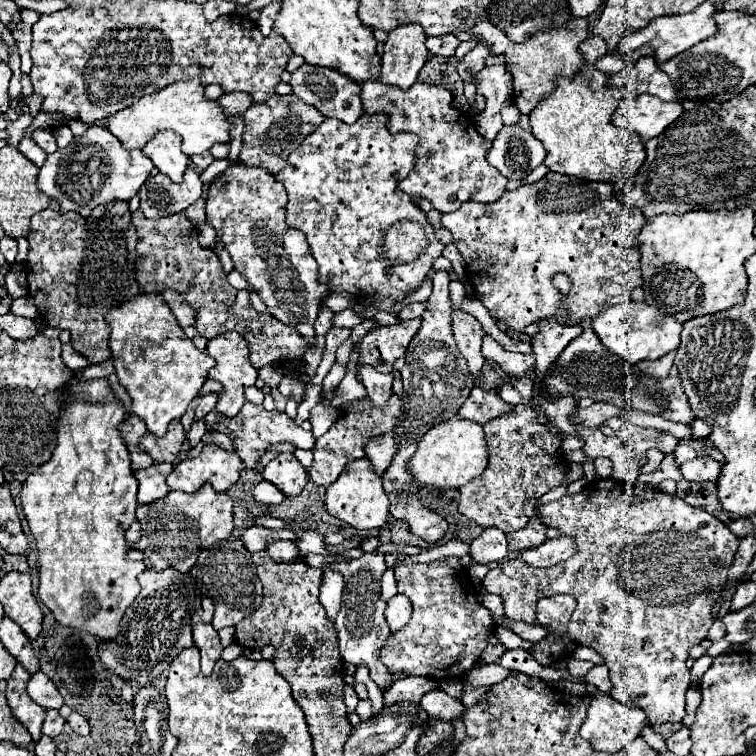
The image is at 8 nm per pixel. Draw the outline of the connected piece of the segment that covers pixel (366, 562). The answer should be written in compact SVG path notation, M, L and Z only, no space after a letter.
M363 553L357 561L331 561L329 569L335 569L345 577L345 589L341 599L341 611L335 619L339 651L343 661L351 665L367 665L371 679L381 691L387 691L393 685L393 675L379 661L379 651L385 645L385 639L391 635L389 625L385 623L385 601L381 599L381 575L385 573L385 555L383 553Z

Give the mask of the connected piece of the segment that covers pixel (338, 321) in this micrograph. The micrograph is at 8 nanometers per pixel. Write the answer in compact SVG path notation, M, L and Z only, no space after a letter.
M345 309L345 311L341 311L341 313L337 313L335 317L333 317L333 327L355 327L355 325L359 325L361 323L361 319L359 319L359 315L357 313L353 313L351 309Z

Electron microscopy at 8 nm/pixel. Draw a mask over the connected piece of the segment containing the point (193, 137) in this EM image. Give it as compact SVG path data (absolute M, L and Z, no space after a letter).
M199 79L171 83L165 89L141 97L131 107L109 117L109 131L123 143L125 149L141 149L155 133L171 129L183 137L185 155L209 151L215 143L231 143L231 121L213 99L205 99L205 85Z

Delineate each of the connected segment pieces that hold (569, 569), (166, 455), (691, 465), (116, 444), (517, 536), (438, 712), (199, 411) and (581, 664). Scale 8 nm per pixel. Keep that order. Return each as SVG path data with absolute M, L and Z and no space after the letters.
M595 479L595 481L587 483L581 493L577 493L577 495L565 495L559 501L551 501L551 503L543 505L539 511L541 511L541 521L545 525L557 527L565 535L573 537L577 541L577 545L579 545L579 551L573 557L569 557L567 561L563 561L561 565L553 565L549 569L535 569L535 567L531 567L529 563L525 563L521 559L513 559L513 561L501 563L499 567L491 569L485 575L485 579L483 579L485 591L495 593L495 595L499 595L503 599L503 607L505 607L505 615L507 617L519 619L519 621L525 621L525 623L533 623L535 621L535 601L539 597L549 597L549 595L557 595L557 593L569 593L569 595L573 595L575 601L577 601L577 611L571 617L567 633L569 633L569 637L575 643L591 647L599 655L605 657L605 665L609 667L609 677L611 677L611 683L613 683L611 697L615 697L615 699L619 699L623 703L629 701L629 703L637 705L639 709L643 709L645 715L647 715L647 721L651 725L667 723L667 721L681 721L685 717L685 691L689 689L689 681L691 681L691 675L689 675L689 669L687 669L685 661L689 659L689 649L693 645L699 645L703 639L707 639L707 631L713 625L711 609L717 603L719 591L723 591L723 587L727 583L727 571L733 565L733 555L737 551L737 537L715 515L711 515L711 513L707 513L703 509L691 507L691 505L687 505L679 497L661 493L657 489L653 489L653 491L651 489L637 491L637 487L633 487L629 483L623 483L623 481L617 481L617 479Z
M175 419L173 423L169 423L169 429L163 437L155 437L153 433L145 433L139 439L139 449L145 451L147 455L153 457L155 463L175 463L179 459L181 447L187 441L183 425L179 423L179 419Z
M707 455L695 457L693 461L683 463L679 469L681 469L681 473L683 473L683 477L687 481L711 481L711 483L717 483L717 475L721 475L721 465L713 457L707 457Z
M107 379L79 381L65 391L65 407L59 417L59 437L53 457L27 477L21 491L21 507L29 531L37 541L39 553L39 599L63 627L73 627L95 635L99 641L117 639L121 619L135 601L141 587L137 575L145 569L143 561L127 559L129 543L125 531L135 523L137 479L133 477L129 451L117 425L127 417L123 403L115 397Z
M531 517L529 523L527 523L523 529L519 529L519 531L507 535L509 549L521 551L521 549L533 549L533 547L539 547L541 543L547 541L545 529L547 529L547 527L545 527L537 517Z
M441 689L429 691L427 695L423 695L421 707L427 711L427 715L431 719L445 719L449 723L455 723L457 719L461 719L463 711L465 711L465 705L459 699L449 697Z
M207 393L205 397L201 397L199 407L195 409L195 419L197 419L197 421L199 421L199 419L203 419L209 411L213 411L215 403L217 403L217 393Z
M571 659L571 661L569 661L569 665L567 665L569 673L571 673L571 675L575 675L575 677L585 675L591 667L593 667L593 663L591 663L591 661L579 661L579 659Z

